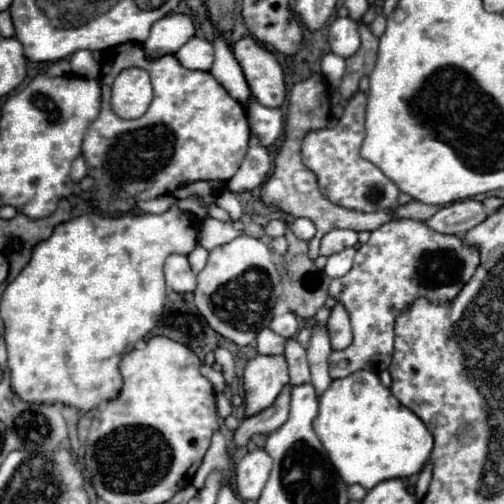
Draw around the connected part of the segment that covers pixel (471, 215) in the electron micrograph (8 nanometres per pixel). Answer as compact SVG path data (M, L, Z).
M463 200L463 202L453 202L443 208L439 208L425 224L441 234L455 234L461 236L467 230L475 228L487 218L487 210L481 202L477 200Z

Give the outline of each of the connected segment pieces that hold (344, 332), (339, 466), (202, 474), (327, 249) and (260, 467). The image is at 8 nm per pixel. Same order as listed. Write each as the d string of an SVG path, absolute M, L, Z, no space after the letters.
M335 304L327 322L327 332L331 338L331 348L333 350L343 350L351 344L351 326L349 326L349 316L343 304Z
M359 370L331 382L319 400L319 416L313 422L313 430L343 482L361 484L367 490L383 480L409 478L421 472L433 450L433 436L427 426L399 404L371 370Z
M215 430L213 436L211 436L211 446L203 458L203 464L199 466L199 470L195 472L193 476L193 486L195 488L201 488L207 474L215 468L223 468L223 470L231 470L231 460L229 460L229 454L227 454L227 440L223 436L221 430Z
M335 228L321 238L321 256L331 256L331 254L341 252L343 248L349 248L355 244L357 244L357 232L355 230Z
M263 448L249 452L245 458L241 458L235 464L237 496L241 500L257 500L269 478L269 472L271 472L271 458Z

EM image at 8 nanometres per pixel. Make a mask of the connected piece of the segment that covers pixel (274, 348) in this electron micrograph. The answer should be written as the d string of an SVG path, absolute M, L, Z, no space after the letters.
M263 328L259 334L257 334L257 352L259 354L265 354L265 356L277 356L277 354L283 354L285 350L285 338L275 334L273 330L269 328Z

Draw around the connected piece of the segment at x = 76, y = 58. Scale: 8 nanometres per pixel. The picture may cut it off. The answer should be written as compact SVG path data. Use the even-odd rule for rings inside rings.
M79 50L71 56L71 70L83 78L97 78L99 76L99 62L93 58L91 50Z

